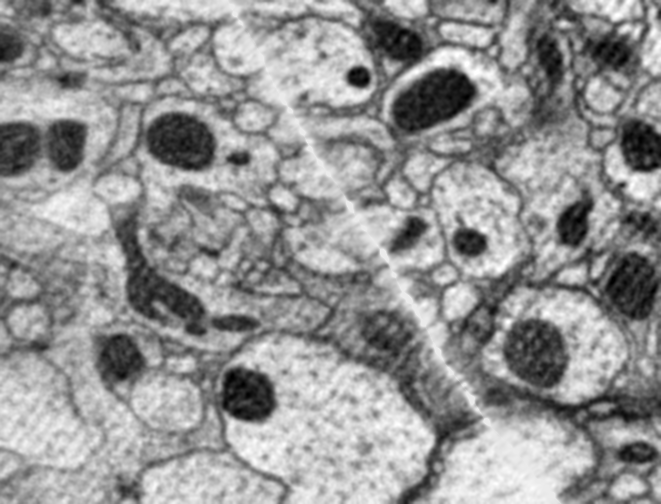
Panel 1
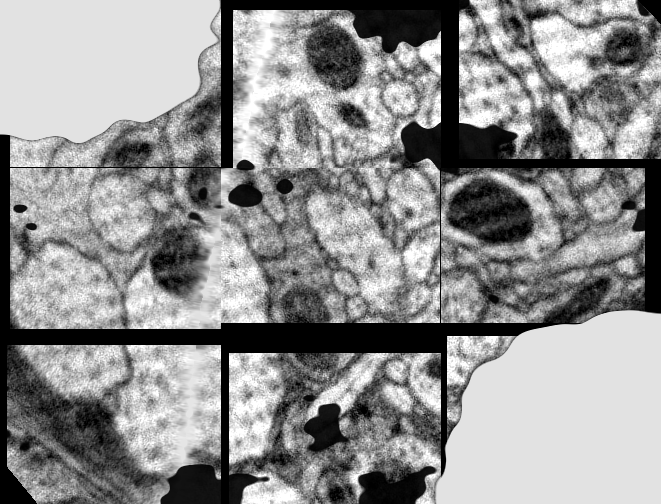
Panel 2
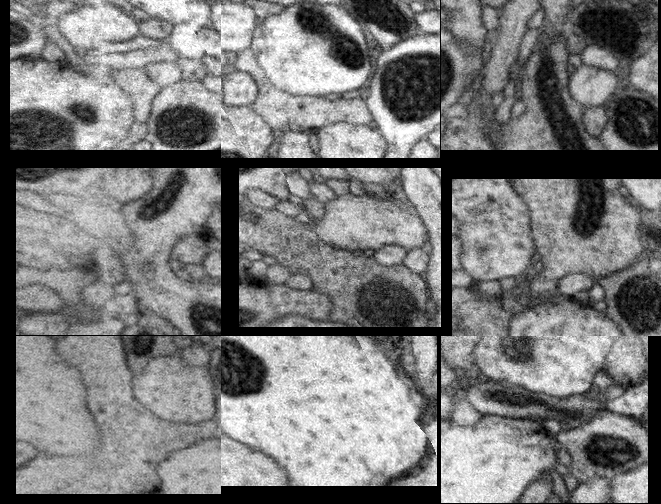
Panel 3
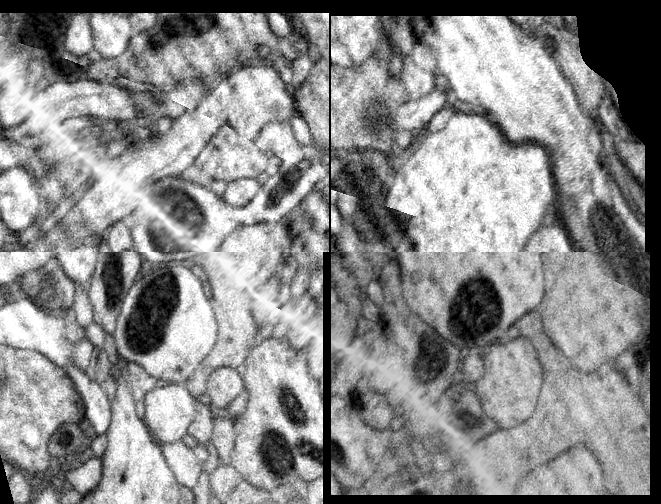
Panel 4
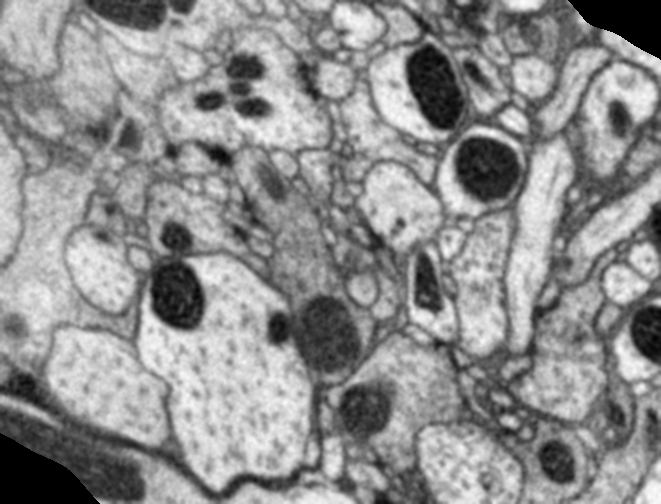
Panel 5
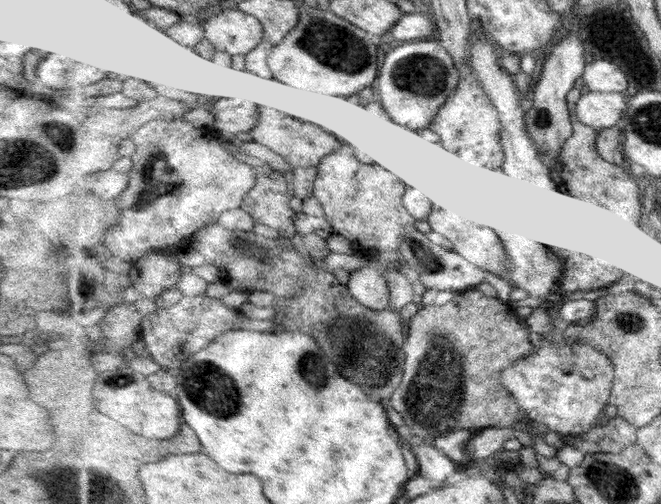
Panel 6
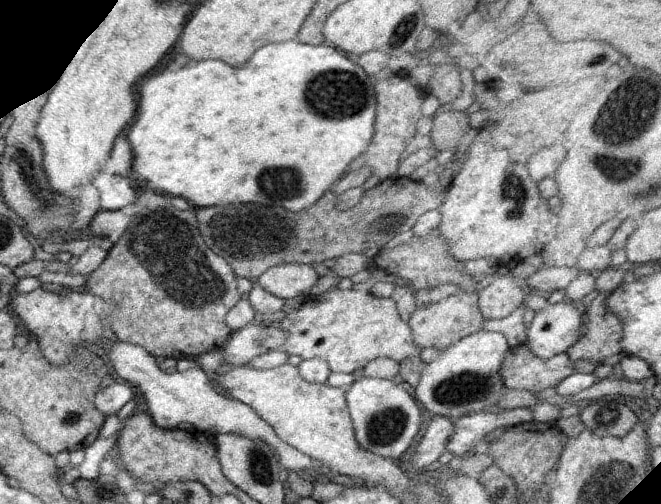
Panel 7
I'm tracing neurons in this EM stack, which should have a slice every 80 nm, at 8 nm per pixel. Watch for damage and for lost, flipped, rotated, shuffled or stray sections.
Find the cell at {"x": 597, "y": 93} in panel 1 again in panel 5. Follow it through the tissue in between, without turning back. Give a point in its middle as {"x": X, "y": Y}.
{"x": 623, "y": 287}

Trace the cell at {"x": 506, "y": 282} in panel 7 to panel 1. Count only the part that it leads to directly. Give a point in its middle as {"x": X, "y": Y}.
{"x": 251, "y": 116}

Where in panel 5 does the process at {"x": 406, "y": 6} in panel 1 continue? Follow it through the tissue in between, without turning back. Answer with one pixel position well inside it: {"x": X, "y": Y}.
{"x": 534, "y": 79}

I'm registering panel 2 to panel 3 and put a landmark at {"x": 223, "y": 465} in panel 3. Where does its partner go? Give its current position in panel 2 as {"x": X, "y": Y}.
{"x": 97, "y": 310}

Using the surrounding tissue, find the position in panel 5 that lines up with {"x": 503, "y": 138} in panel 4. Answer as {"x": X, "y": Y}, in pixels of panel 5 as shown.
{"x": 256, "y": 479}

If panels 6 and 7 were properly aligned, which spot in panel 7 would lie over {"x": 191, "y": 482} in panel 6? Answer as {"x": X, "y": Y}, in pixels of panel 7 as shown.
{"x": 278, "y": 7}

